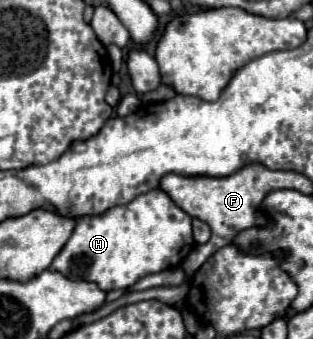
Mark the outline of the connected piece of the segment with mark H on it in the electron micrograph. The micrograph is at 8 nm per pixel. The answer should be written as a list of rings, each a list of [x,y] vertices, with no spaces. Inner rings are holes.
[[[153,189],[127,205],[107,209],[107,213],[81,217],[73,235],[53,259],[51,269],[69,279],[91,281],[103,291],[113,291],[131,287],[143,275],[179,266],[191,249],[191,217],[165,191]]]

